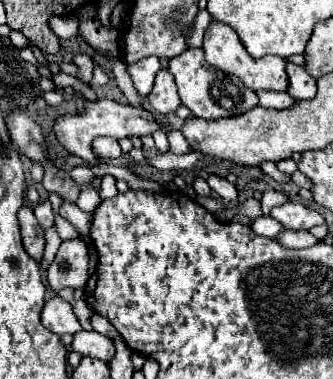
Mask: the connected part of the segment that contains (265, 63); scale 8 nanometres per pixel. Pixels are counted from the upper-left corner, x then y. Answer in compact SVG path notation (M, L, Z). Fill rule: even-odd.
M210 24L204 34L204 54L206 62L214 68L238 76L250 90L274 90L274 92L286 92L288 90L288 74L286 74L286 60L280 56L264 56L260 60L254 60L246 48L242 48L242 42L238 36L234 36L234 30L230 30L228 24Z

